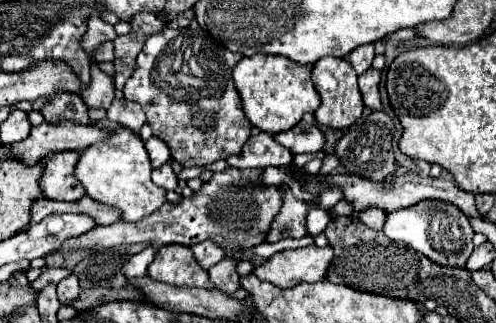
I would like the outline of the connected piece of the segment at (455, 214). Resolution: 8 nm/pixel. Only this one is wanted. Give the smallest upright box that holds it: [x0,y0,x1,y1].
[382,201,474,267]

